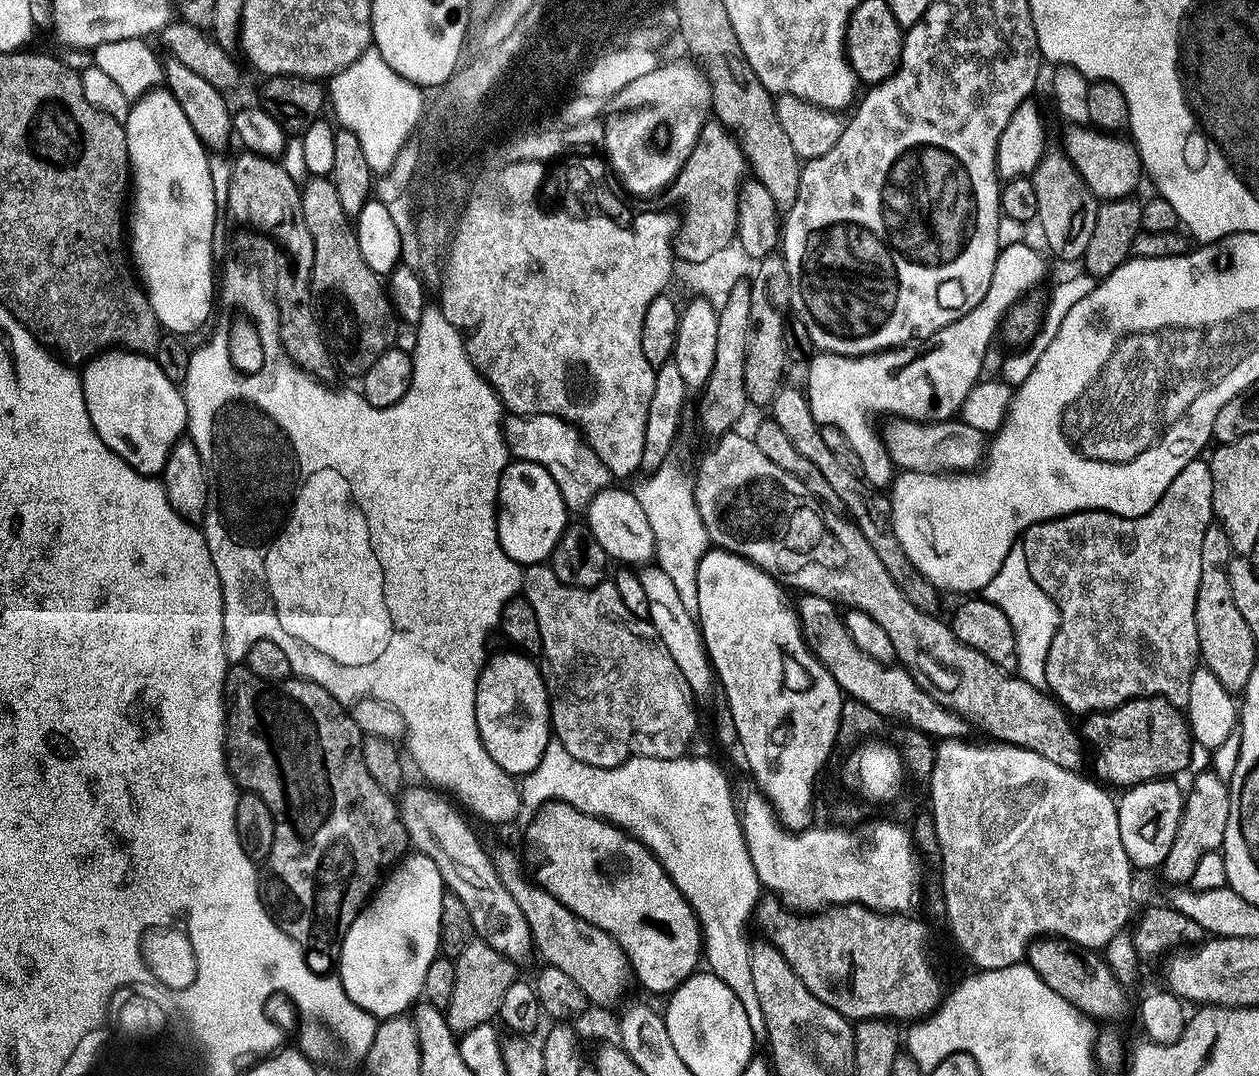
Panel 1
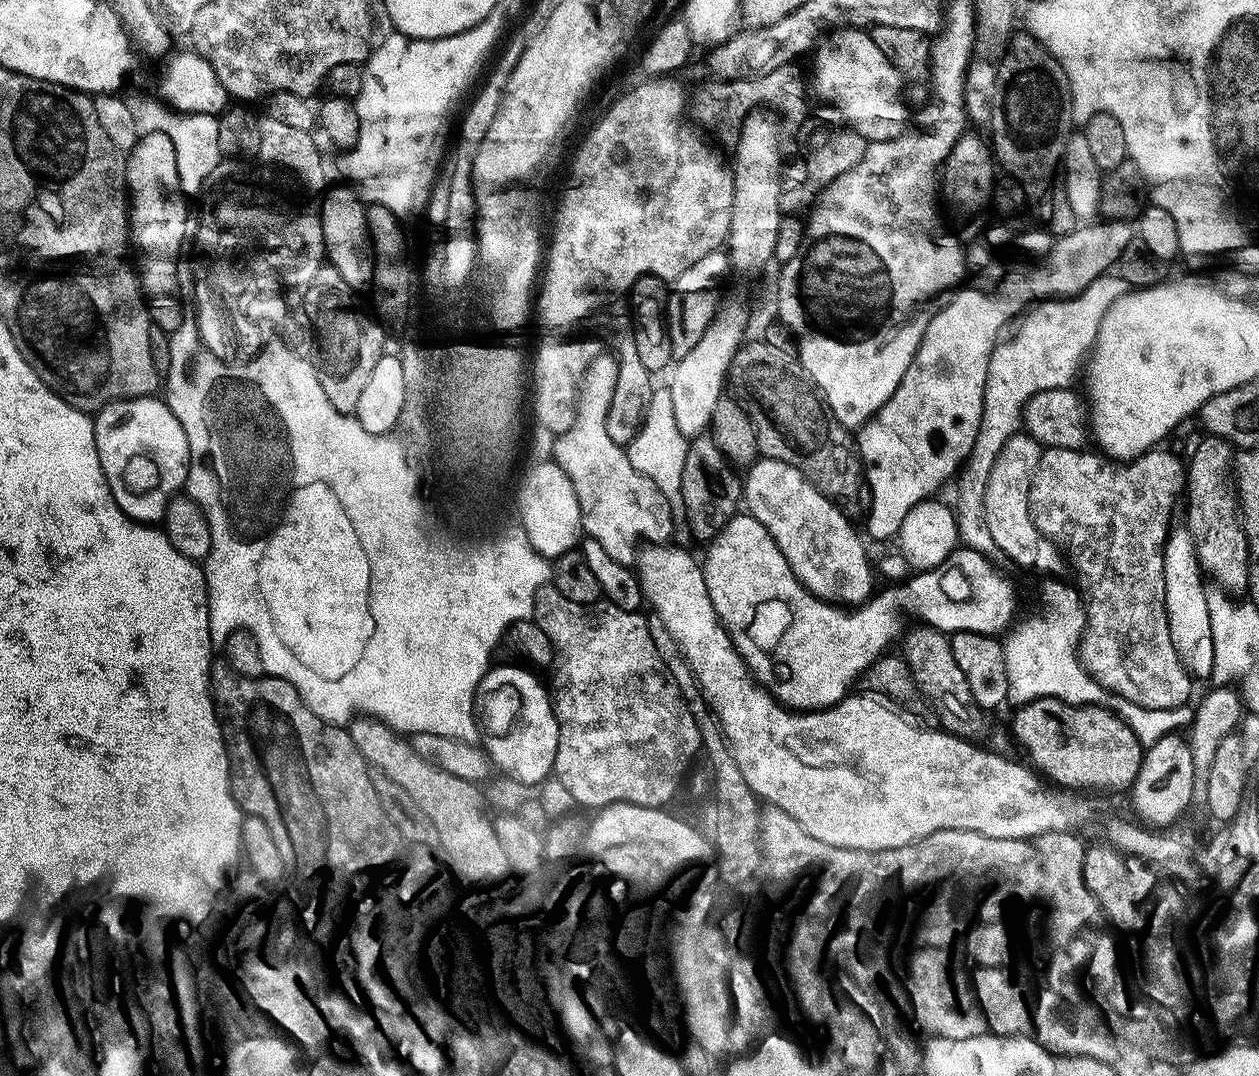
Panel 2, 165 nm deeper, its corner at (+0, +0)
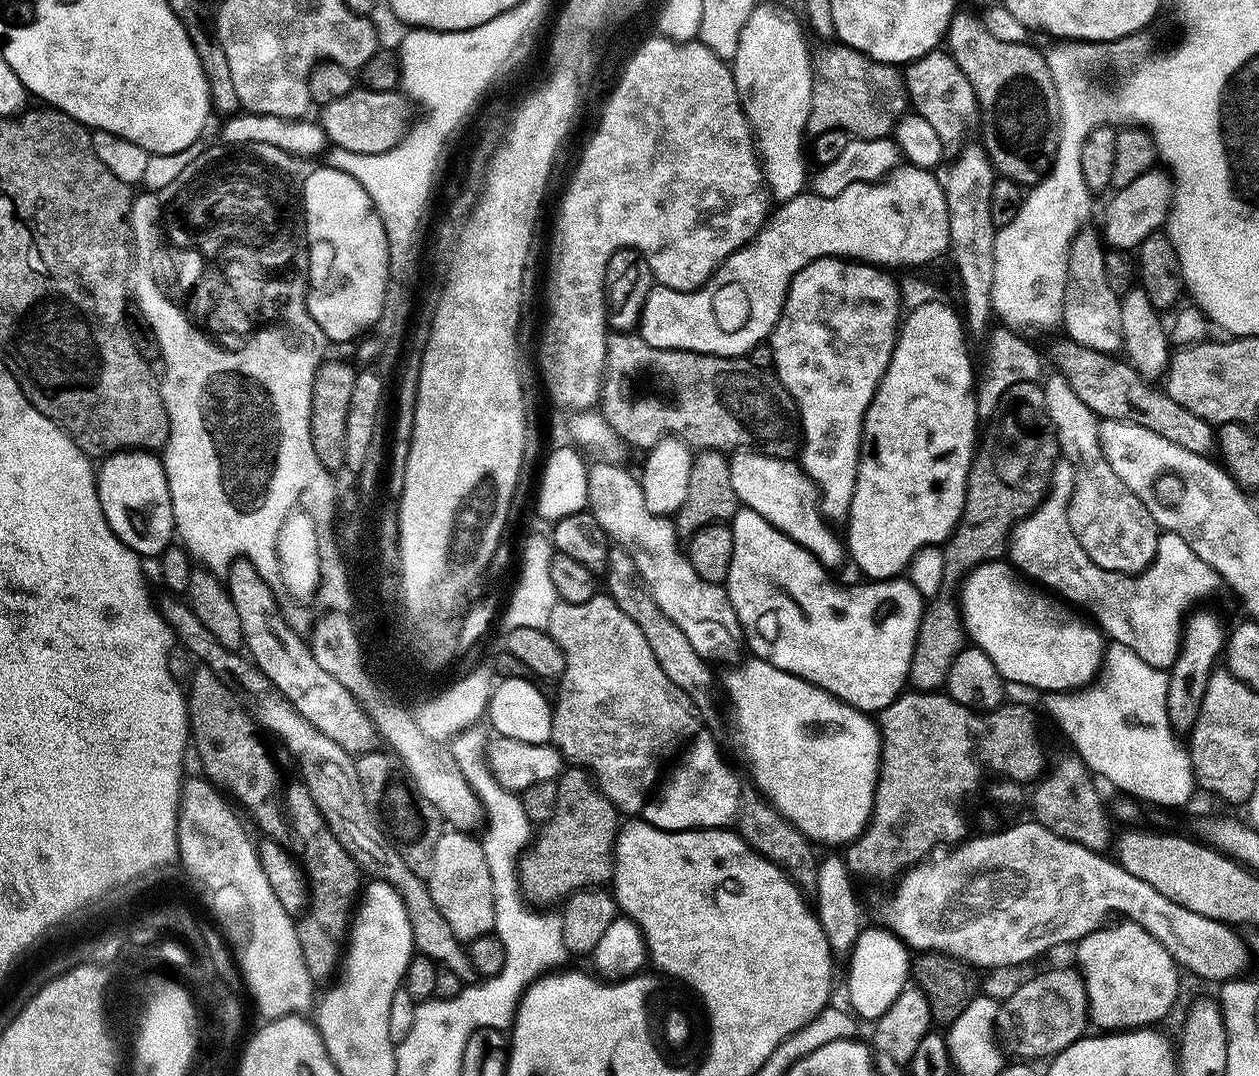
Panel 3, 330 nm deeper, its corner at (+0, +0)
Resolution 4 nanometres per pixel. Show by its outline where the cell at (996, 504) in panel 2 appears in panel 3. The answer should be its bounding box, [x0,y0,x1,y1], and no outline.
[1012,463,1222,670]

